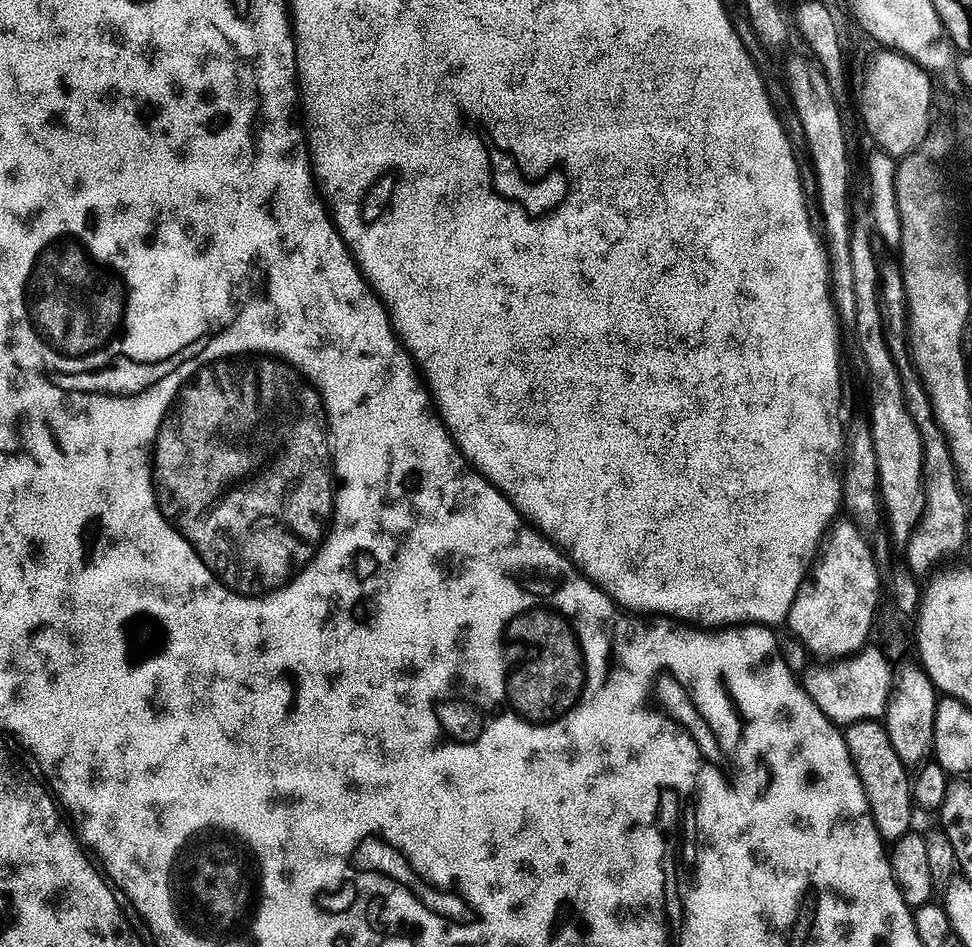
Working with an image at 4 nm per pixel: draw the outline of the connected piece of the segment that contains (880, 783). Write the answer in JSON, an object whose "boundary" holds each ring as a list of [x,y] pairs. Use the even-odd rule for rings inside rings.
{"boundary":[[[863,720],[861,724],[847,725],[843,737],[848,744],[848,752],[852,755],[852,762],[856,766],[856,773],[860,776],[864,793],[868,796],[868,806],[880,836],[886,842],[900,840],[914,828],[913,781],[910,779],[909,769],[902,762],[902,758],[898,758],[890,742],[887,727],[875,720]]]}

